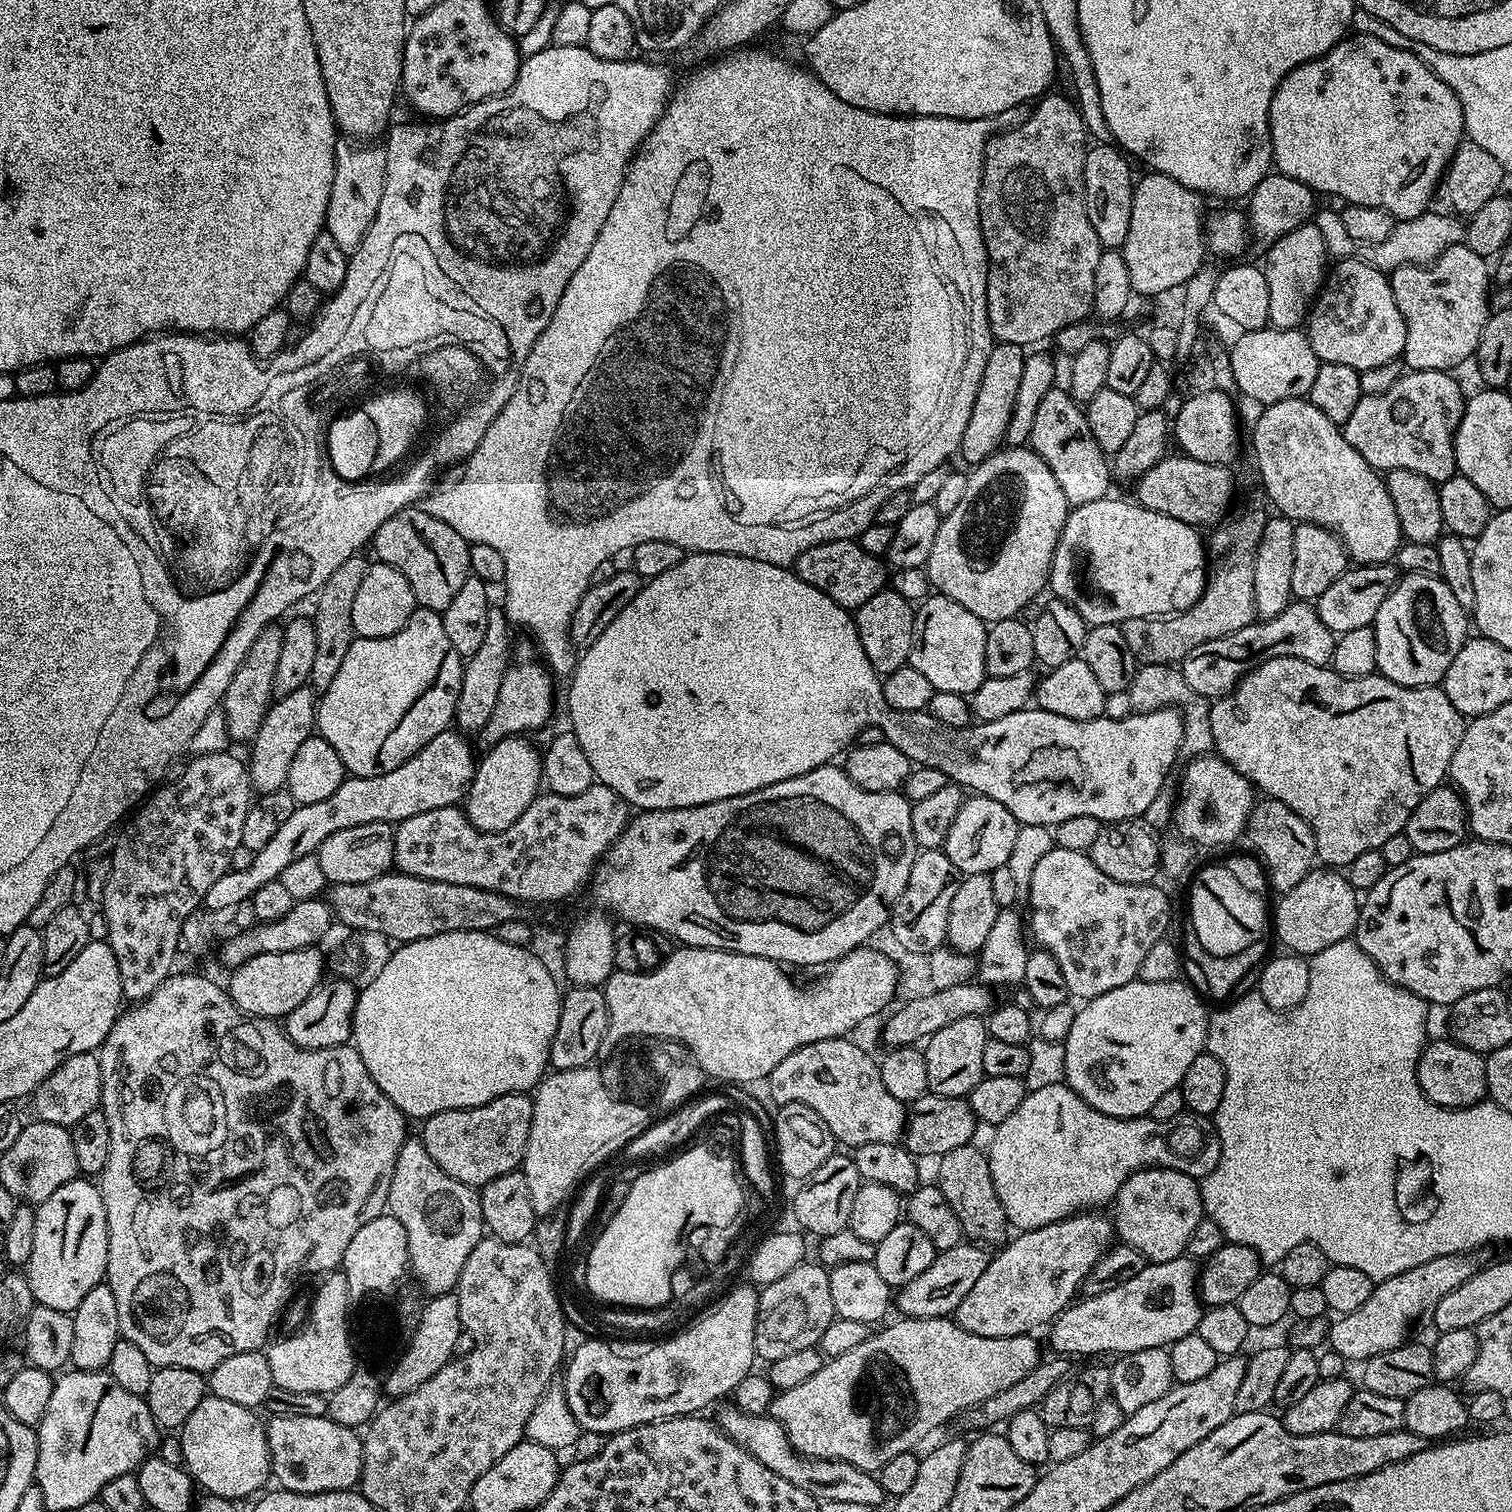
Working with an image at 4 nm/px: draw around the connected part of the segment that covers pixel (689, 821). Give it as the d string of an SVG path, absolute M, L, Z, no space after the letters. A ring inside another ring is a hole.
M831 763L810 770L798 778L790 778L766 786L762 790L754 790L745 796L722 798L718 802L693 808L640 810L629 819L624 833L614 841L604 859L597 863L590 880L590 889L592 888L593 898L602 907L617 912L622 919L632 923L629 925L647 926L656 934L665 932L666 935L680 940L676 942L690 948L721 948L727 952L761 956L784 966L789 966L788 964L827 966L832 961L850 954L855 948L865 947L871 941L868 939L883 924L885 927L889 923L896 899L902 894L902 890L906 890L906 882L910 878L910 866L914 866L914 858L918 851L914 830L910 826L912 806L912 801L906 799L903 791L862 790L862 786L850 782L843 767Z

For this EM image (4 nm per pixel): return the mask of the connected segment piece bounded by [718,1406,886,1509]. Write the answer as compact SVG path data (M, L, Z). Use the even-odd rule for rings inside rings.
M729 1406L720 1412L718 1417L720 1429L726 1433L738 1446L750 1453L762 1466L774 1470L786 1482L794 1482L802 1490L806 1490L817 1501L833 1500L834 1502L854 1502L865 1506L874 1506L879 1509L886 1497L879 1479L871 1472L863 1472L854 1466L850 1466L845 1460L813 1460L801 1456L799 1452L792 1449L792 1443L788 1441L786 1430L771 1416L755 1416L746 1414L741 1408Z

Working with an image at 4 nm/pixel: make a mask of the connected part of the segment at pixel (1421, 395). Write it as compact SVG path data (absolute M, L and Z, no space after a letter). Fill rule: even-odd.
M1408 370L1403 376L1390 386L1390 390L1382 390L1382 394L1373 396L1361 395L1358 406L1354 406L1354 414L1344 425L1342 431L1346 442L1370 462L1370 466L1387 474L1394 470L1414 470L1414 474L1422 474L1422 478L1430 478L1437 485L1446 482L1450 477L1457 475L1456 455L1454 454L1453 439L1456 427L1464 413L1466 392L1460 389L1451 371L1438 370Z

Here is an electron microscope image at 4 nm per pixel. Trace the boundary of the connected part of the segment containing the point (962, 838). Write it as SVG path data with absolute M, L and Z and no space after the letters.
M972 794L965 799L958 814L954 814L954 823L950 826L950 834L946 834L942 850L964 876L987 876L989 872L998 870L998 866L1008 863L1020 827L1014 814L1010 814L1010 810L1002 806L1002 802L994 802L994 798Z

